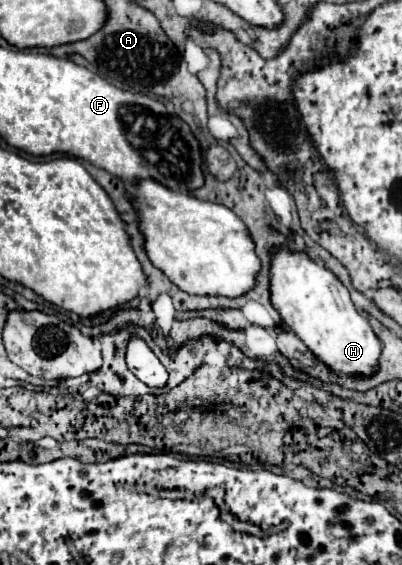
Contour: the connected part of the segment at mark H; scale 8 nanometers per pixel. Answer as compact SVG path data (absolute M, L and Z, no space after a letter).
M286 248L274 250L270 268L272 304L284 324L310 348L316 360L324 362L334 374L368 378L376 374L382 342L370 322L354 308L348 290L326 266L318 266L306 252Z

